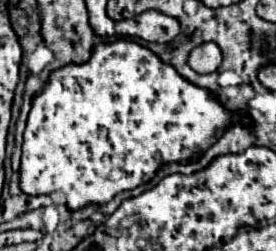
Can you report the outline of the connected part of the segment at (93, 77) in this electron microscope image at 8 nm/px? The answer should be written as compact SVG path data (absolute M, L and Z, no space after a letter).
M125 38L113 40L113 42L99 42L93 46L91 50L91 58L83 64L67 64L61 66L57 70L53 70L49 74L49 80L45 84L45 88L33 96L31 100L31 110L29 110L29 118L27 118L27 128L25 128L25 142L23 142L23 156L21 156L21 170L19 170L19 188L29 194L29 196L39 196L39 194L51 194L51 192L63 192L67 198L67 208L79 210L85 208L87 204L107 204L115 194L123 192L123 190L133 190L141 184L147 184L149 180L155 178L159 166L163 164L189 164L201 158L201 154L211 148L221 136L223 132L231 126L231 124L243 124L243 126L251 126L251 118L247 112L231 112L227 110L209 90L199 88L195 84L191 84L187 78L183 78L171 64L165 64L159 60L157 54L153 54L147 46L141 46L137 42L129 42Z

